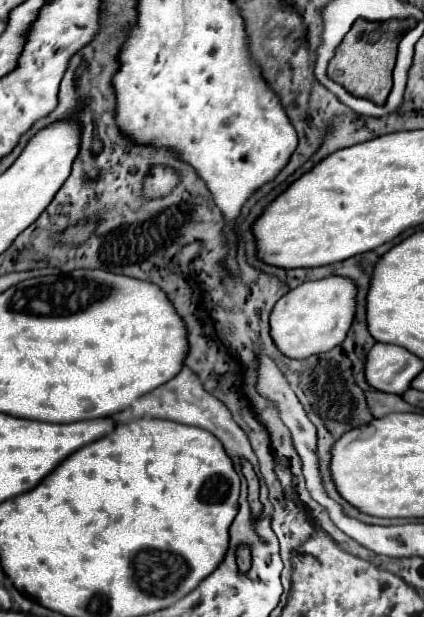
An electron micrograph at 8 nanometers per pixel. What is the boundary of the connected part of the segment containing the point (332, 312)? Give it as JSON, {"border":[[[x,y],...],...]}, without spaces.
{"border":[[[339,276],[305,282],[289,290],[271,310],[271,340],[287,358],[309,358],[313,354],[329,352],[345,340],[355,316],[355,294],[353,282]]]}

